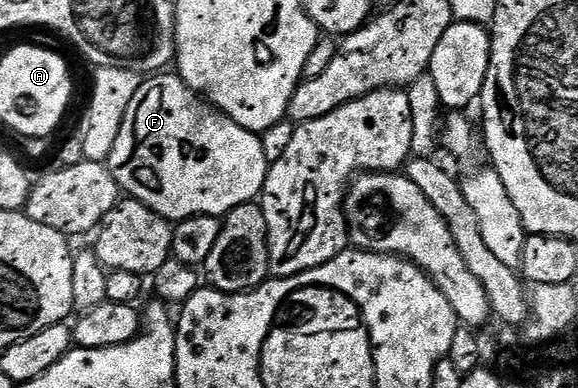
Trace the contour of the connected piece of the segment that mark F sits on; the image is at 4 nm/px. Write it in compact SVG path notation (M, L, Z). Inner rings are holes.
M161 72L142 81L127 106L119 136L106 162L126 195L139 199L157 215L175 224L195 216L221 218L235 207L254 201L265 187L270 165L258 135L221 114L173 72Z

